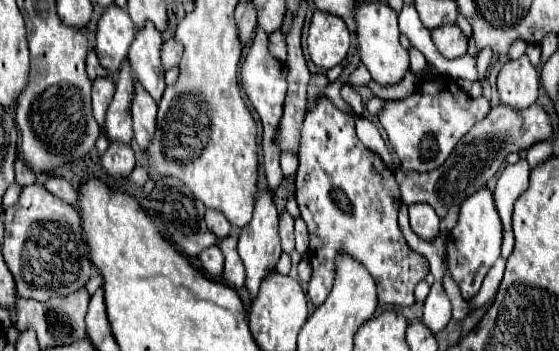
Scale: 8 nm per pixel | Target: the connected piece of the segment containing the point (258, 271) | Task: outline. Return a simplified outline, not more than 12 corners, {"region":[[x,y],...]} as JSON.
{"region":[[257,193],[239,235],[251,299],[277,267],[281,245],[273,197]]}

